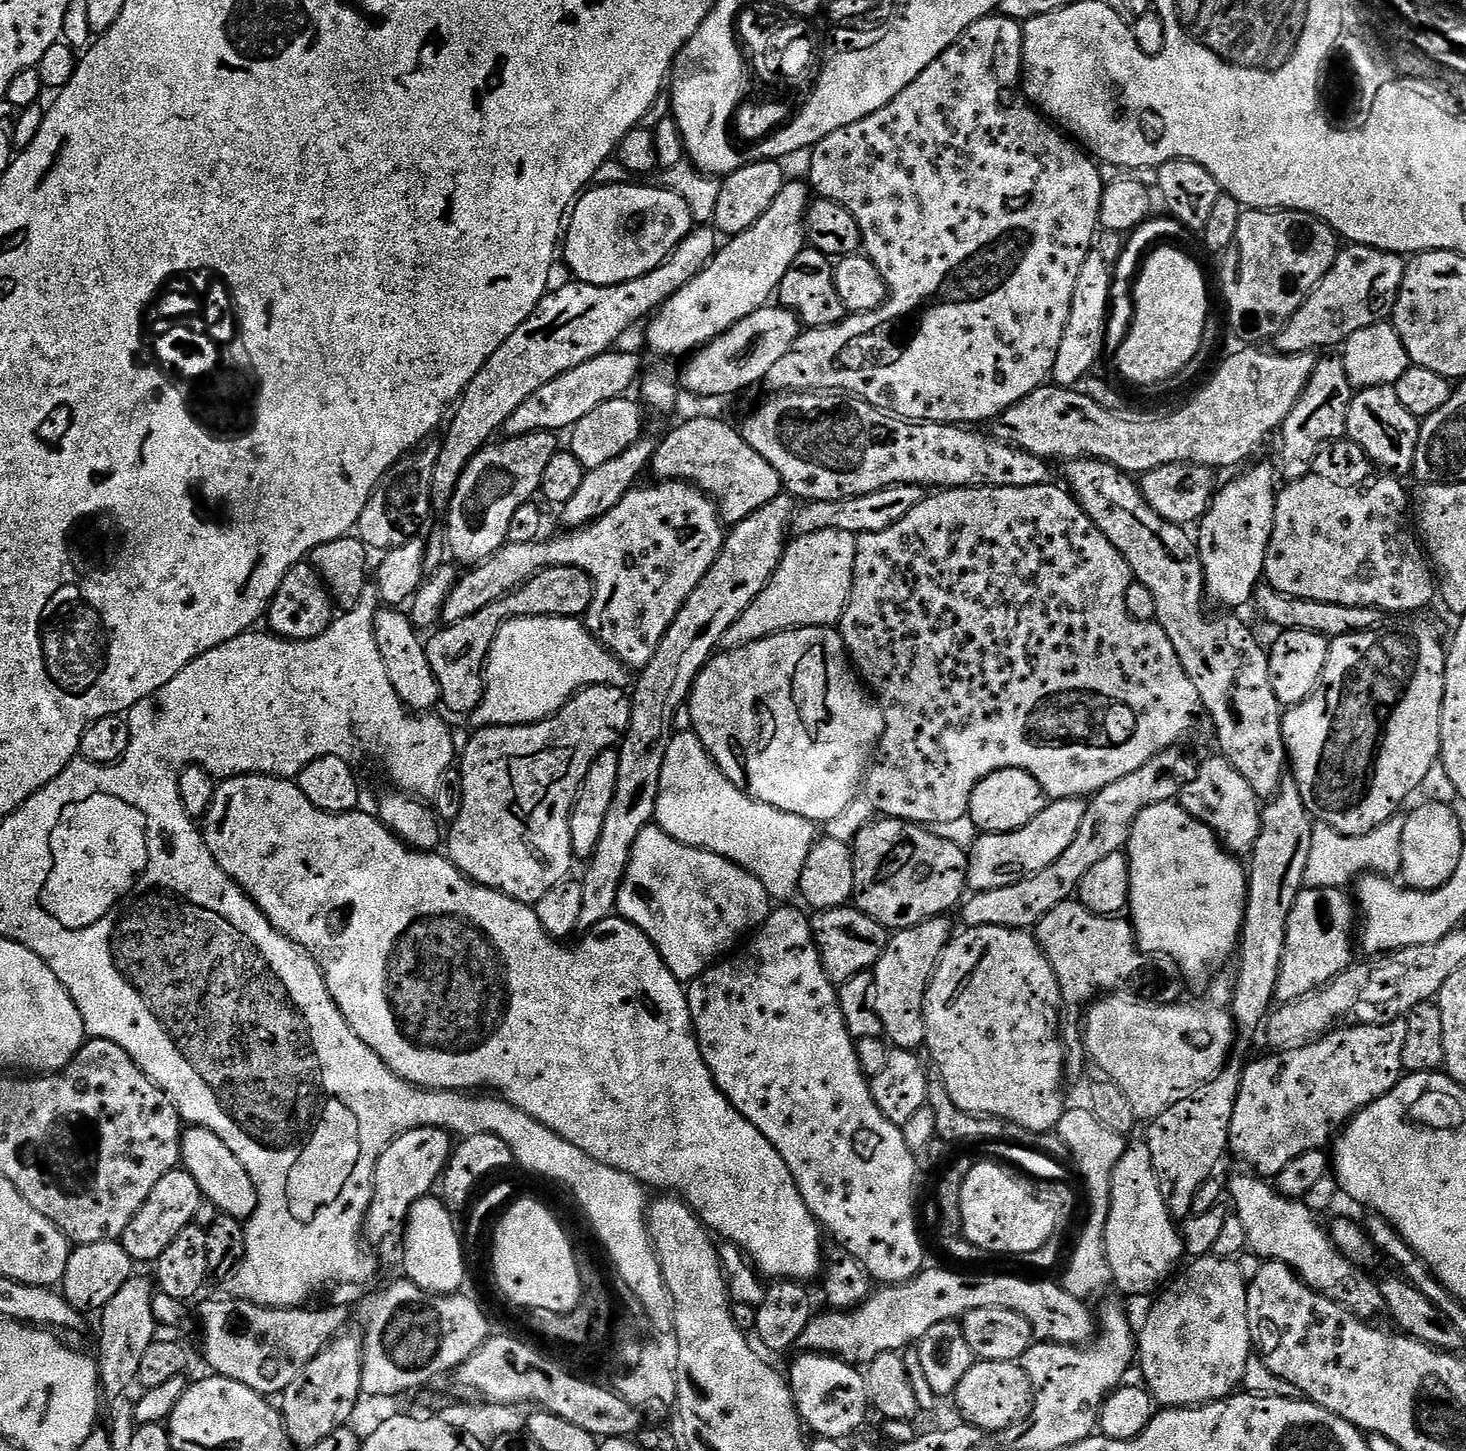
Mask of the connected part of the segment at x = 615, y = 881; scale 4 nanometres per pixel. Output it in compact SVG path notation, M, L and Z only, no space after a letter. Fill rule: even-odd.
M781 494L774 497L762 510L754 510L750 518L742 518L742 522L731 525L730 531L724 537L724 545L710 570L694 586L694 594L686 598L682 610L670 622L662 642L658 642L658 650L654 650L654 658L645 668L639 669L640 676L630 688L632 709L630 710L630 722L628 728L618 745L620 757L618 758L618 786L614 786L614 802L610 802L610 810L606 813L606 823L602 826L602 838L598 838L598 846L594 850L592 859L587 861L588 868L582 875L582 918L580 928L587 930L598 926L607 916L617 911L616 899L618 890L624 881L626 866L630 862L630 850L634 850L634 838L642 834L644 828L653 823L658 802L658 786L662 782L662 762L666 758L666 750L670 746L674 735L674 714L685 707L688 696L696 681L696 675L708 665L714 653L723 645L726 630L738 622L738 618L762 594L762 590L770 582L770 578L778 570L780 560L784 556L784 549L790 540L792 516L797 510L798 504L793 497Z

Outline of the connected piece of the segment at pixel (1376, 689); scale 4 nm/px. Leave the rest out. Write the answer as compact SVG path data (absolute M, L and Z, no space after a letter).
M1377 627L1370 632L1355 632L1335 637L1328 645L1326 666L1318 678L1318 686L1302 701L1291 705L1284 712L1284 750L1290 774L1298 782L1302 802L1306 810L1319 823L1329 824L1347 836L1361 836L1386 822L1401 811L1400 807L1408 800L1408 795L1427 778L1432 767L1437 767L1440 758L1440 715L1444 697L1444 657L1445 645L1428 628L1384 628Z

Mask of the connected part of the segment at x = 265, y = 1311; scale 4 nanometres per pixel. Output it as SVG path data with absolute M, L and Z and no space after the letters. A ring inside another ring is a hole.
M223 1299L224 1300L208 1300L200 1308L200 1328L204 1331L204 1360L212 1367L209 1369L211 1369L215 1375L225 1376L234 1382L242 1382L242 1386L250 1386L250 1390L254 1390L260 1396L267 1396L269 1398L276 1398L283 1394L286 1390L286 1386L290 1386L290 1382L294 1382L294 1378L298 1378L298 1374L322 1351L324 1345L345 1331L344 1323L348 1320L348 1312L344 1308L312 1309L312 1306L301 1306L298 1308L267 1308L266 1306L251 1304L245 1300Z

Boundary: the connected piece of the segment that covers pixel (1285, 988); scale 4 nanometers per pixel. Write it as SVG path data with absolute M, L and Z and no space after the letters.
M1304 888L1300 891L1286 926L1286 950L1276 983L1276 1000L1280 1004L1292 1004L1346 971L1354 962L1352 944L1354 948L1357 928L1358 908L1345 889Z

